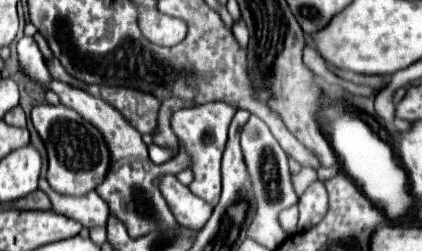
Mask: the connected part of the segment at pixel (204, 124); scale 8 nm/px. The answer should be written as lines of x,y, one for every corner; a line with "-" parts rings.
214,101
206,105
196,105
192,109
180,109
172,115
172,129
192,161
190,169
194,173
194,181
190,183
190,191
208,201
210,205
216,205
220,199
220,159
234,113
236,107
222,101

